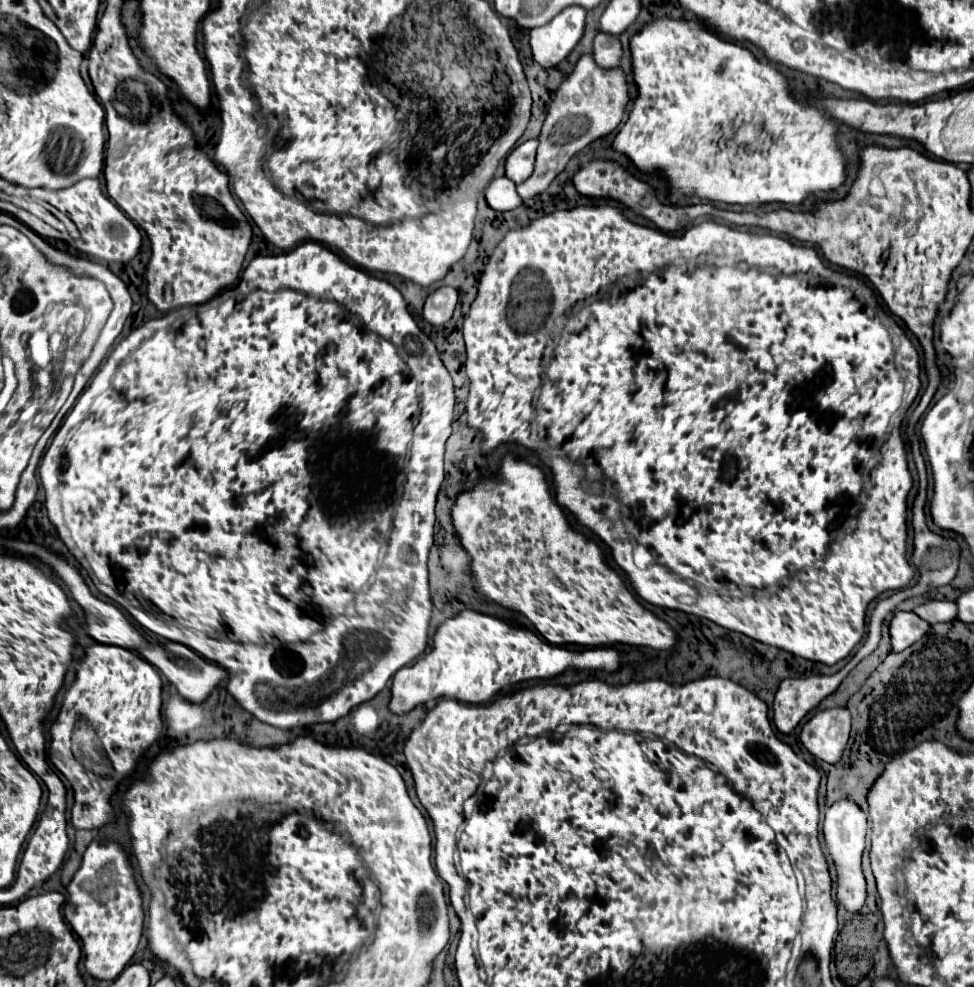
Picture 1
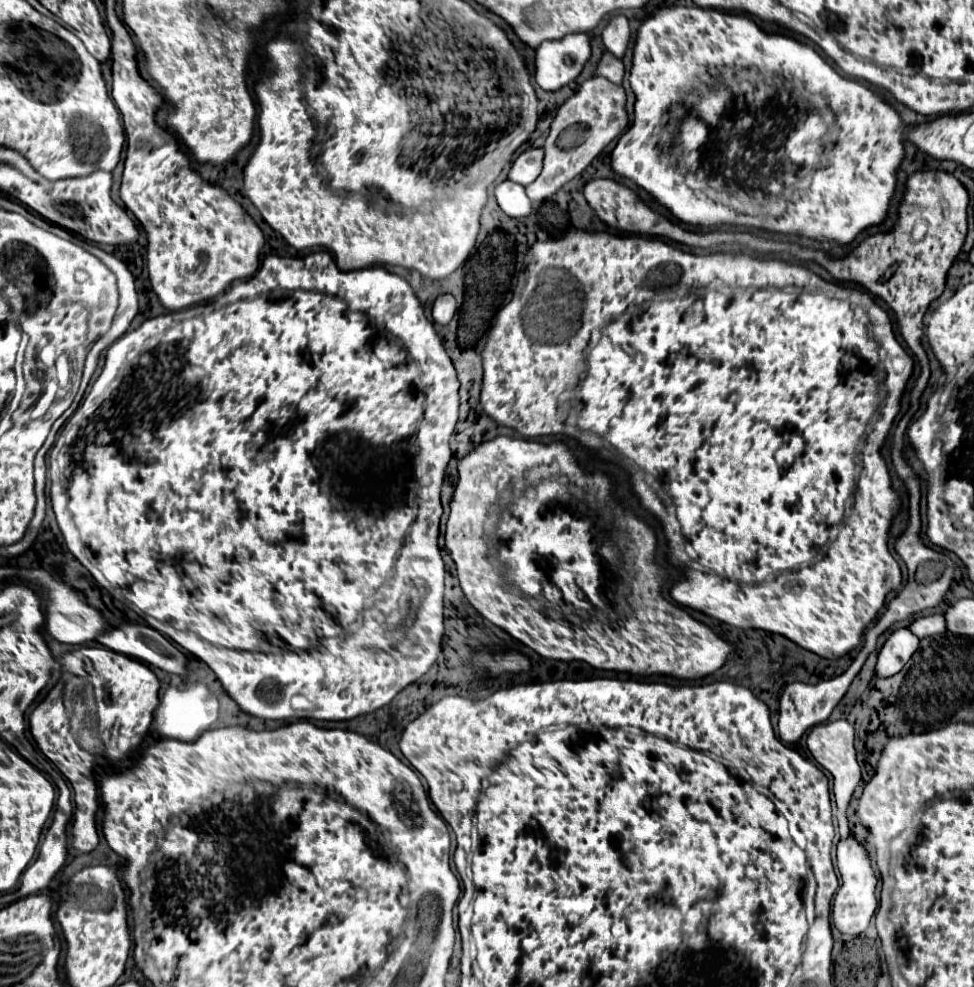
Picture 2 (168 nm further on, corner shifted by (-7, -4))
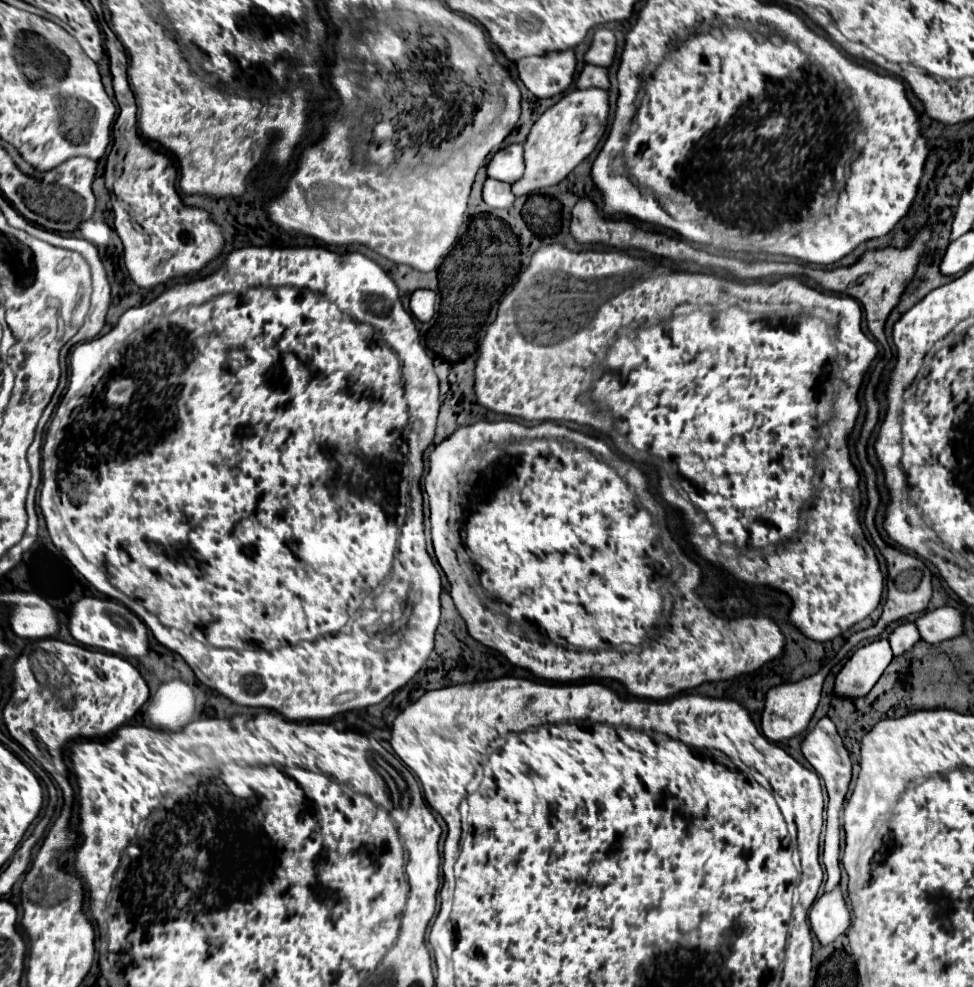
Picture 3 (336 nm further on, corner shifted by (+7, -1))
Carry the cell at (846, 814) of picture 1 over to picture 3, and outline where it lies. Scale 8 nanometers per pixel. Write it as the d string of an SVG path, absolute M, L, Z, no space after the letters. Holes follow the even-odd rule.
M840 884L832 890L832 892L826 892L822 894L810 908L810 926L812 926L812 932L816 934L816 938L820 940L820 944L830 944L834 938L838 938L840 934L844 934L850 924L852 924L852 914L850 914L850 908L846 904L846 896L844 892L840 890Z

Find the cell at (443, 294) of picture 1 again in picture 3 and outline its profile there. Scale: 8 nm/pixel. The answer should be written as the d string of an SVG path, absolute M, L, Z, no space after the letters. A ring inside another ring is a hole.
M416 290L410 298L410 310L420 322L430 322L434 316L434 306L436 306L438 294L434 290Z

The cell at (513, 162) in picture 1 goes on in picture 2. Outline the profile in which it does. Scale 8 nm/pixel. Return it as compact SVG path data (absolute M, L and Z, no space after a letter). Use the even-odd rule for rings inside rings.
M526 149L522 151L516 161L512 163L512 169L508 173L508 179L514 183L522 183L524 187L530 185L542 171L542 157L544 151L542 149Z

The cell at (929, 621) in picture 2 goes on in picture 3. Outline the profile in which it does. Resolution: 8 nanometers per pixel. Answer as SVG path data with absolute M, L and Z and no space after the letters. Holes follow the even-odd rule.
M904 622L890 632L888 640L890 640L890 646L894 650L894 656L898 656L898 654L910 650L920 640L920 632L916 632L914 622Z

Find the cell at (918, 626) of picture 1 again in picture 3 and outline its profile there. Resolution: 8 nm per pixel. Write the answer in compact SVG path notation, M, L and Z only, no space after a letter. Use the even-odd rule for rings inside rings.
M876 640L858 648L836 676L836 694L842 698L864 696L878 682L892 658L888 640Z

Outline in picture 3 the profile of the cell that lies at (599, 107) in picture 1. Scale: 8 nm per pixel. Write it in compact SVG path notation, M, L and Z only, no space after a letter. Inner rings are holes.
M576 88L562 96L552 108L548 108L532 126L526 144L524 144L524 176L512 184L512 192L516 196L534 194L540 188L554 186L562 182L600 142L604 136L604 128L608 124L608 92L600 88Z

